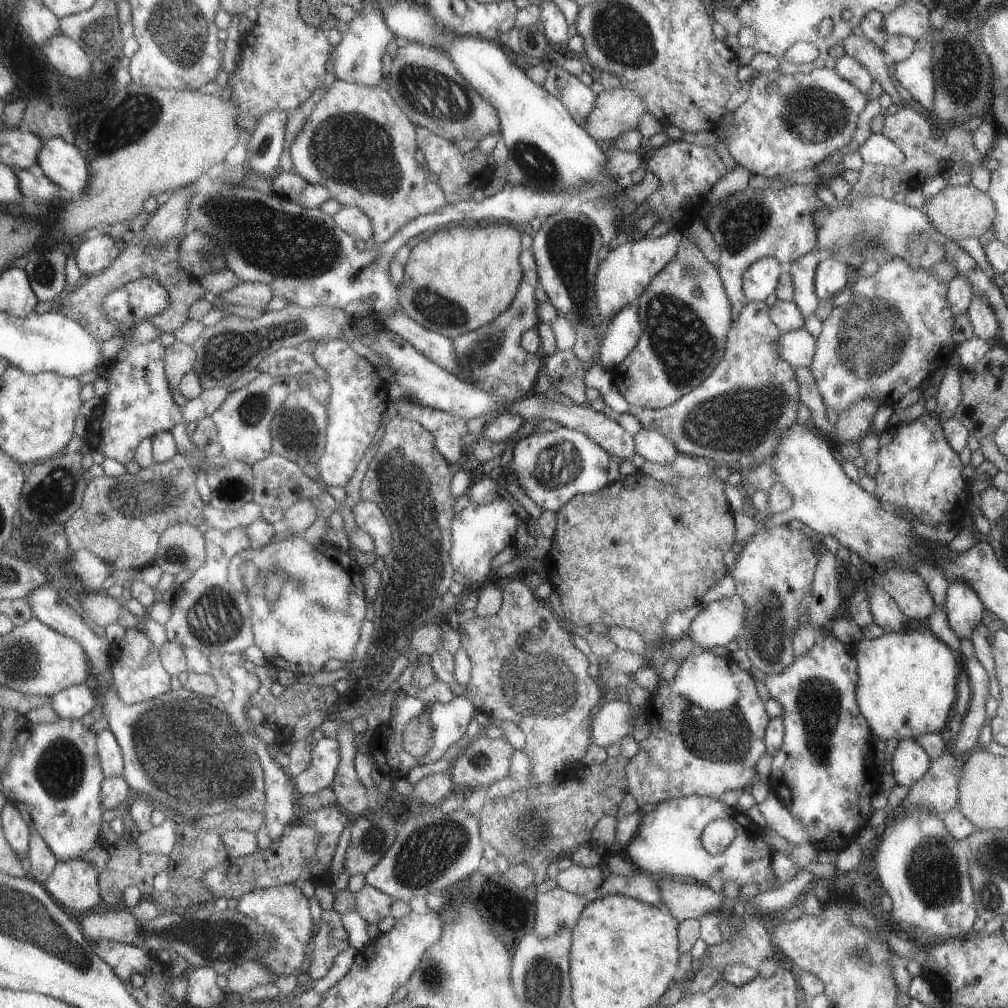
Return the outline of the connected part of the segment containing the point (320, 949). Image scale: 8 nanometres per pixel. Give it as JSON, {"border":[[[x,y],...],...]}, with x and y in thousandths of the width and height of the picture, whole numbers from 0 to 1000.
{"border":[[[331,901],[320,904],[313,920],[310,931],[312,942],[305,963],[308,975],[324,968],[334,948],[347,939],[338,907]]]}

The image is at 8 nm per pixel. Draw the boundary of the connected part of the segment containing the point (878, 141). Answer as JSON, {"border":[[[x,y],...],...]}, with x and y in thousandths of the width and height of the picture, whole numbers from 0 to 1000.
{"border":[[[862,132],[862,135],[852,144],[850,153],[858,163],[882,165],[892,163],[897,154],[874,132]]]}

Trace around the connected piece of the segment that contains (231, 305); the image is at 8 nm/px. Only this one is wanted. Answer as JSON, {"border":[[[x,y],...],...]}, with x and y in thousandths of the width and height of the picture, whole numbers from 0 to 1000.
{"border":[[[240,279],[232,287],[211,300],[213,306],[225,304],[228,308],[239,310],[244,305],[262,306],[269,300],[272,292],[269,285],[261,280]]]}

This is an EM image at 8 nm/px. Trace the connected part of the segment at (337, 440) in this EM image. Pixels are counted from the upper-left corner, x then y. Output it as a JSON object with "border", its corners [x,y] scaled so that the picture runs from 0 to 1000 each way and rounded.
{"border":[[[342,336],[316,338],[311,352],[314,361],[327,371],[324,379],[329,385],[329,392],[322,402],[326,414],[323,425],[323,443],[314,463],[321,483],[342,482],[350,474],[358,454],[362,452],[364,444],[372,437],[372,431],[378,425],[382,407],[389,405],[389,399],[386,396],[386,380],[362,353],[354,351],[348,345],[347,338]]]}

